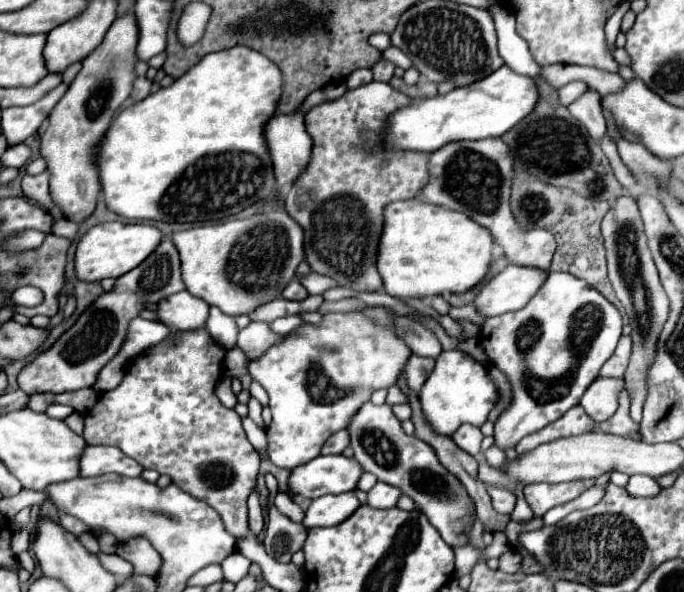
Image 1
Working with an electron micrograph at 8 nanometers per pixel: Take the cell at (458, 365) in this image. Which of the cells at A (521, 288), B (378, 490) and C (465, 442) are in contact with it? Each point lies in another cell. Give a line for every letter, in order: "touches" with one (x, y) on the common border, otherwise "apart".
A: apart
B: apart
C: touches (466, 423)

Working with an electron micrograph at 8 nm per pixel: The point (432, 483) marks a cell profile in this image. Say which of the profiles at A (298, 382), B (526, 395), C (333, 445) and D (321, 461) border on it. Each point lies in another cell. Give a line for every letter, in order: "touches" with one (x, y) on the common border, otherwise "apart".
A: touches (356, 412)
B: apart
C: touches (348, 435)
D: touches (359, 464)

